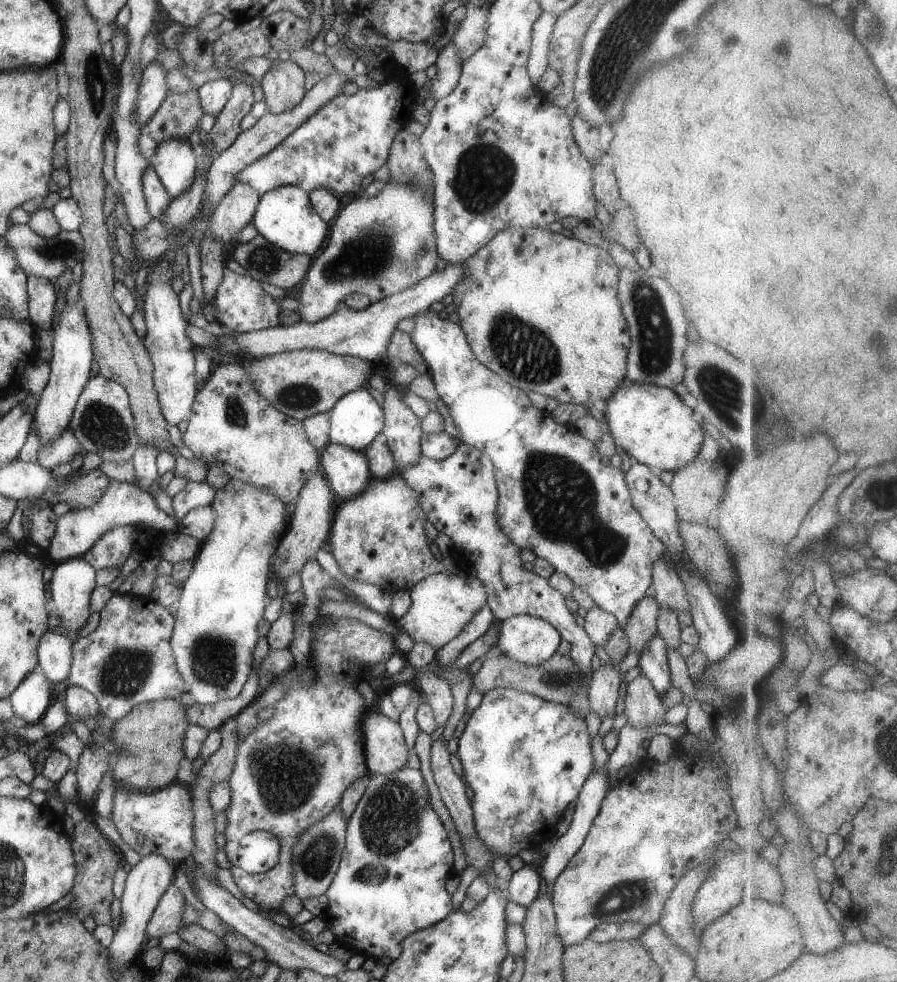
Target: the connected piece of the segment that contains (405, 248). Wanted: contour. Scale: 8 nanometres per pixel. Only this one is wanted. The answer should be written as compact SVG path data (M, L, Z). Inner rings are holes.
M394 181L386 183L376 196L360 195L339 210L329 226L326 243L313 257L305 279L298 286L296 300L300 305L296 311L301 320L306 323L324 320L336 310L339 302L354 293L366 295L372 303L377 303L428 278L436 270L439 257L433 230L434 210L433 201L427 197L422 185Z

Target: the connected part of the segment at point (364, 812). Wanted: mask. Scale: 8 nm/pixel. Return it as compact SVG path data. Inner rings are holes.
M404 766L396 772L384 775L370 775L370 778L371 780L366 787L364 796L358 802L350 819L347 820L345 848L342 852L342 859L330 887L326 890L325 895L328 899L328 906L326 906L325 912L320 917L326 923L326 927L334 932L336 941L353 954L361 954L373 961L380 961L382 958L394 961L398 956L401 956L402 940L405 940L414 932L436 925L454 911L451 894L448 894L445 888L447 879L454 873L453 849L444 824L431 806L428 787L420 770Z

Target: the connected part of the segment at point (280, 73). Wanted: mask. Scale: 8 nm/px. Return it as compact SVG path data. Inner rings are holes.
M285 56L273 60L273 68L260 82L267 113L282 115L296 109L306 95L306 73Z

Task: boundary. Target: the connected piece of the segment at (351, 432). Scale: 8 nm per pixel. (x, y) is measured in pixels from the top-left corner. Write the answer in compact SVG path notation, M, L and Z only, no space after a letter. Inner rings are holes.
M365 387L345 394L329 410L329 415L331 422L329 442L346 445L362 452L384 428L384 409L381 400Z

